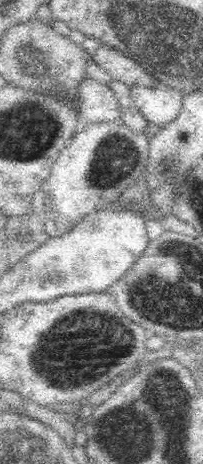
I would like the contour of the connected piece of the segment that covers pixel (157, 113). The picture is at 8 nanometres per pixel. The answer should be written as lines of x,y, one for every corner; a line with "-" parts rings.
135,83
129,85
130,97
135,101
135,105
139,107
139,111
143,111
143,115
153,121
153,123
165,123
171,119
175,119
177,111
179,111
179,99
173,99
173,113
169,107
169,115
165,111
165,105
169,101
171,105
171,91
162,91
158,88
148,88
145,86
137,86

